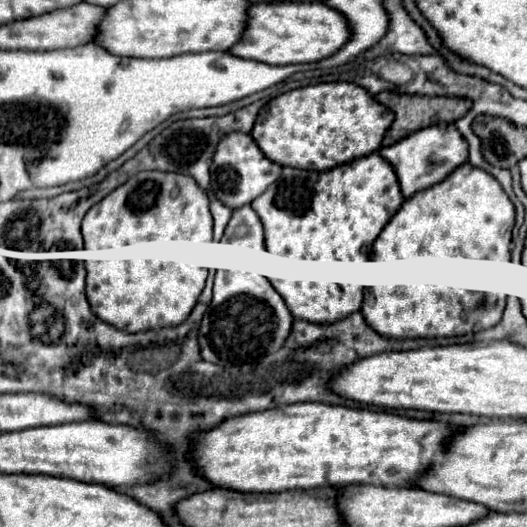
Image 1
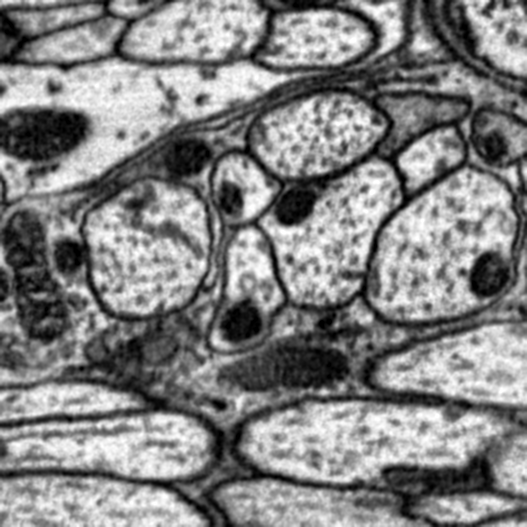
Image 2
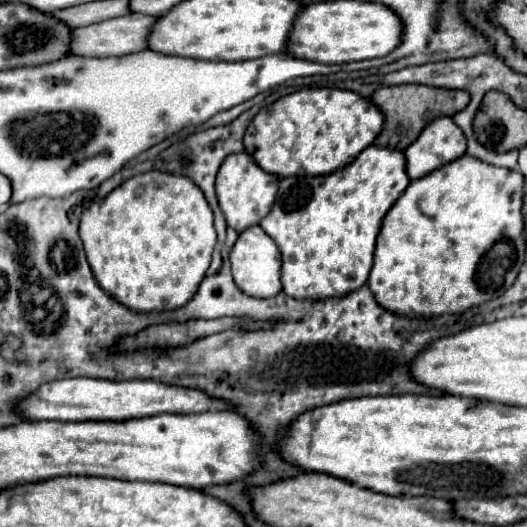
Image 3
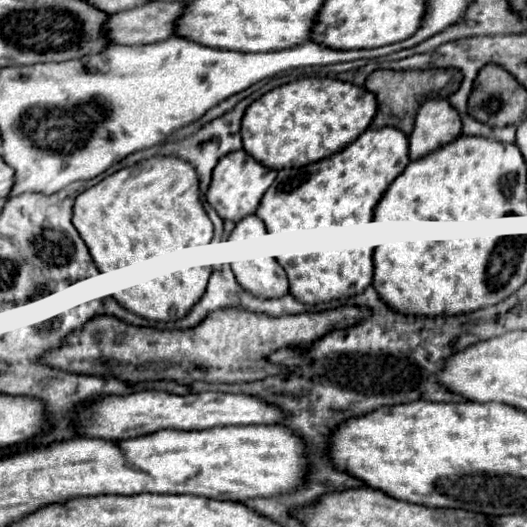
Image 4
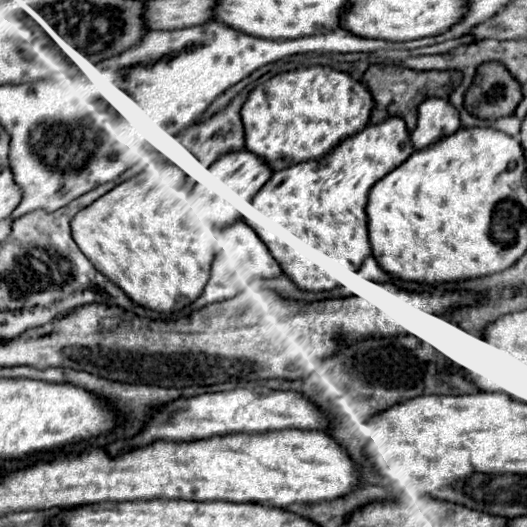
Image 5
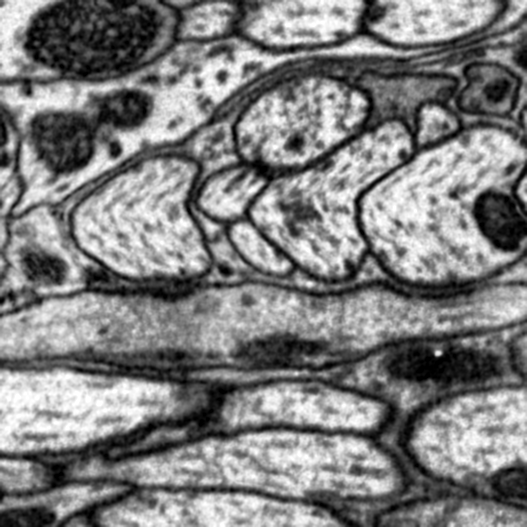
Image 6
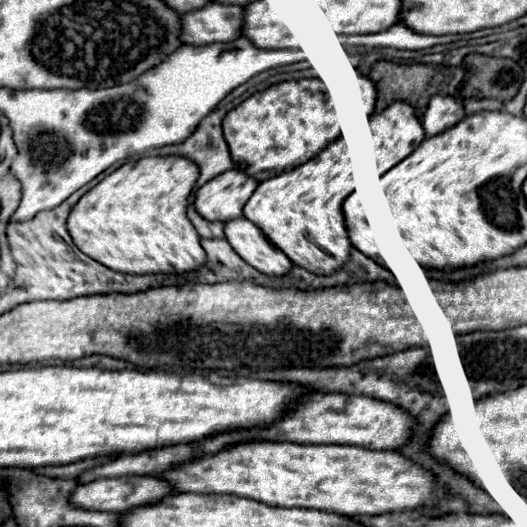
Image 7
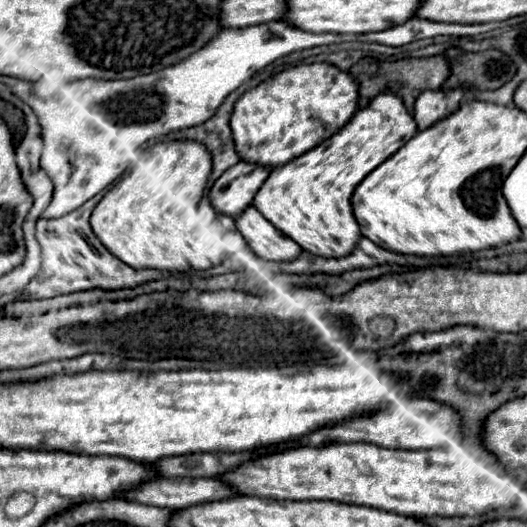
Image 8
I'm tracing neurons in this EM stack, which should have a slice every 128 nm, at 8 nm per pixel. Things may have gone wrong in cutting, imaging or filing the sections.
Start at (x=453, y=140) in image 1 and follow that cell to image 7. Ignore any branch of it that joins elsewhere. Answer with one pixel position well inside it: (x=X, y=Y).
(x=444, y=110)

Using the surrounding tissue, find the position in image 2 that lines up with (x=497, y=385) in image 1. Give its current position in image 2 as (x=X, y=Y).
(x=498, y=373)

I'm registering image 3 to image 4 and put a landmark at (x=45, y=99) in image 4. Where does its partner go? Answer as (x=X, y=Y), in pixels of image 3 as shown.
(x=47, y=106)

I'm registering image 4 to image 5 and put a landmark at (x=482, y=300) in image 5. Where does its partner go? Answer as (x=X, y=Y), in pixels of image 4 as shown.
(x=482, y=327)

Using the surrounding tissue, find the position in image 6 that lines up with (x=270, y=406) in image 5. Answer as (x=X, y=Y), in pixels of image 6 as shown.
(x=270, y=396)

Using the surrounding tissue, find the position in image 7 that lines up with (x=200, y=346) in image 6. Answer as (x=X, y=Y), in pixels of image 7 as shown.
(x=192, y=350)

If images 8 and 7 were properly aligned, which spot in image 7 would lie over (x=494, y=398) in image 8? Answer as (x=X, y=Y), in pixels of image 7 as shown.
(x=506, y=397)

